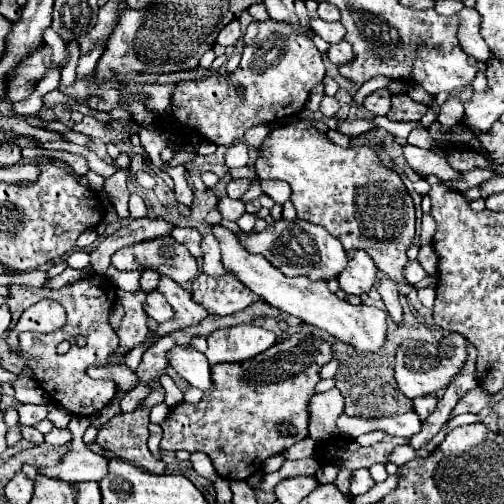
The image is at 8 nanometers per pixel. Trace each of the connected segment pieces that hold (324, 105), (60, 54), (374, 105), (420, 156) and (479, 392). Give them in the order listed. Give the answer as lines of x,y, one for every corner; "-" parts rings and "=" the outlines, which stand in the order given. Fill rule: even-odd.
324,96
324,98
322,98
322,102
320,102
320,112
322,112
324,116
334,116
338,110
340,110
340,104
338,104
336,98
330,98
330,96
=
46,28
44,30
46,34
44,34
44,42
52,48
53,55
52,55
52,64
55,66
59,66
59,64
63,64
65,59
67,58
66,53
66,42
60,40
50,28
=
380,88
380,90
372,92
370,96
366,96
362,104
364,104
364,108
370,110
372,114
386,116
388,110
390,110
390,90
388,90
388,88
=
404,144
402,154
404,154
406,162
410,164
410,168
424,174
424,176
434,174
440,180
454,180
458,176
458,172
446,162
446,158
434,154
432,150
422,150
422,148
=
476,386
476,388
472,388
470,392
466,392
466,394
460,398
460,402
456,404
456,408
452,410
452,414
450,414
448,420
452,420
452,418
458,416
458,414
464,414
464,412
478,414
478,412
488,404
488,400
490,400
490,396
488,396
480,386

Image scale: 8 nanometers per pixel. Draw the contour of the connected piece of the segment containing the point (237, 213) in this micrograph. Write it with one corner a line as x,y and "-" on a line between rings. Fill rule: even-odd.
222,196
222,198
218,200
216,208
218,208
218,212
222,214
224,220
232,220
232,222
236,222
236,220
246,212
242,200
232,200
232,198
228,198
228,196

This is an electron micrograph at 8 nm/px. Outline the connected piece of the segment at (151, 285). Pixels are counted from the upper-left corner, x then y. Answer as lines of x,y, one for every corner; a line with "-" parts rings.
146,270
146,272
142,274
142,282
140,282
140,286
142,286
144,292
148,292
148,290
156,290
156,288
158,288
158,280
160,280
160,272

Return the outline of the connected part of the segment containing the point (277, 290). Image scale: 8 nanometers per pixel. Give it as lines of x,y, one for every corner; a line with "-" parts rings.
218,224
212,226
212,234
220,240
220,248
222,248
222,254
224,254
224,266
228,266
228,270
232,270
232,274
236,278
240,278
240,282
244,282
254,294
264,298
268,304
284,310
286,314
292,314
292,316
300,318
306,324
312,324
316,328
326,330
334,338
338,338
338,340
342,340
346,344
352,344
358,350
376,352
384,344
384,338
386,338
386,312
382,312
380,308
366,306
366,304
352,306
346,300
332,294
324,280
314,282
310,278
300,278
300,276
298,278
288,278
288,276
280,274
280,270
270,266
266,258
260,258
258,254
248,254
240,246
240,242
236,242
234,234
230,230
218,226

